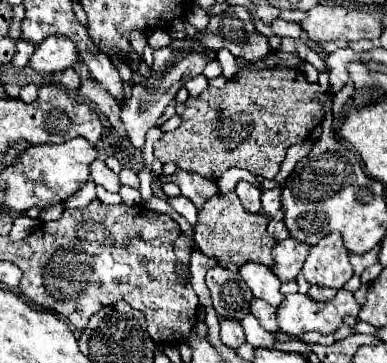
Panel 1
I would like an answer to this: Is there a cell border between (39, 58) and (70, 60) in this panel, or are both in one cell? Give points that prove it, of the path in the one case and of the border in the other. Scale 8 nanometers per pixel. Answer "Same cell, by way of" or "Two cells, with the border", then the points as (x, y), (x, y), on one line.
Same cell, by way of (44, 64)

